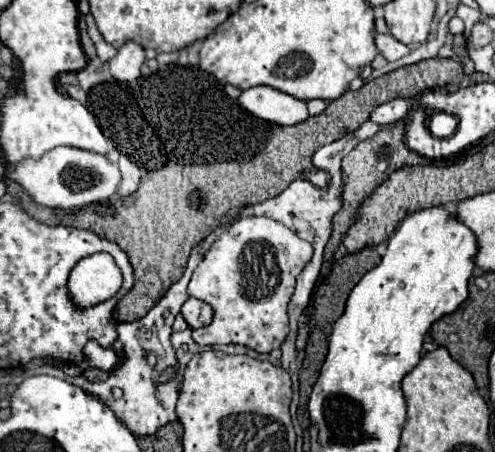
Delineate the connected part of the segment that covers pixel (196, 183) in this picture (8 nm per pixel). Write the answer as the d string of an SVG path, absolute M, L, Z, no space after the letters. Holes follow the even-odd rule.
M440 57L424 59L416 65L406 65L378 79L366 81L358 91L346 91L316 117L308 117L306 121L292 127L282 127L252 117L248 111L240 107L236 99L230 99L226 95L224 85L218 83L210 73L204 73L198 67L174 65L162 71L162 79L156 83L158 89L154 93L150 89L150 79L148 77L140 79L138 83L140 109L144 115L148 115L148 105L154 105L152 109L156 113L156 121L152 123L156 127L154 129L156 133L190 133L190 135L184 137L170 135L170 139L164 139L166 163L160 169L142 175L136 193L124 199L116 199L114 203L112 201L92 203L74 211L42 207L40 203L32 201L32 197L28 197L26 189L22 189L12 181L8 183L8 193L14 195L24 207L24 211L28 211L36 221L52 225L52 217L56 217L56 225L92 229L96 235L116 241L128 253L134 267L136 283L134 289L130 289L128 295L124 295L116 307L116 319L122 323L116 327L118 339L124 343L124 353L128 353L128 357L134 357L134 353L154 353L158 361L166 361L166 359L174 361L178 357L172 345L172 321L177 315L173 324L174 331L188 328L185 319L178 313L184 301L188 299L186 287L192 277L192 271L202 261L200 241L222 225L222 217L230 209L240 209L264 201L262 205L254 207L254 215L276 219L292 231L298 231L298 225L304 225L306 229L314 231L316 233L314 239L308 241L316 245L316 253L298 275L296 291L288 307L290 333L280 347L282 369L288 371L290 363L296 361L294 341L296 341L298 319L310 301L312 289L320 274L322 249L325 248L332 233L332 217L342 207L342 199L340 199L342 157L348 155L360 141L378 133L378 125L366 121L372 109L376 109L376 105L382 105L384 101L396 97L420 97L432 87L446 87L446 89L448 85L458 87L462 77L464 77L462 65L456 59L440 59ZM312 155L316 167L330 173L330 183L324 189L318 189L312 183L298 179L302 171L304 177L316 173L316 167L312 165Z

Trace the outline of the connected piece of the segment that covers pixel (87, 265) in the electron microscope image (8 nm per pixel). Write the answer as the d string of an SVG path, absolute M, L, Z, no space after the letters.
M110 253L82 257L68 275L68 293L78 309L88 309L114 297L120 285L122 273Z

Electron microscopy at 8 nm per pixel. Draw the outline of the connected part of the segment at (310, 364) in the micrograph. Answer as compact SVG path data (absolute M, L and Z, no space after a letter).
M364 247L358 253L344 255L342 259L338 259L332 265L332 271L330 271L330 275L326 279L326 285L324 285L322 301L314 309L314 319L312 319L312 325L310 325L310 337L308 337L308 345L306 345L306 357L304 357L304 365L302 365L302 371L300 371L300 415L306 415L306 403L308 403L308 397L310 397L312 387L314 387L314 383L318 379L318 371L320 371L324 359L326 359L326 353L328 353L328 337L332 333L334 321L344 313L346 299L348 299L350 291L354 289L354 285L362 279L362 275L366 275L378 263L380 263L380 255L376 253L376 249L374 247Z

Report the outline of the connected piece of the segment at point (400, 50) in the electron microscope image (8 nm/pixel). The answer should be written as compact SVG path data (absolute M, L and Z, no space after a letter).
M376 33L376 47L388 61L396 61L410 53L408 45L396 41L392 35L382 35L382 33Z

